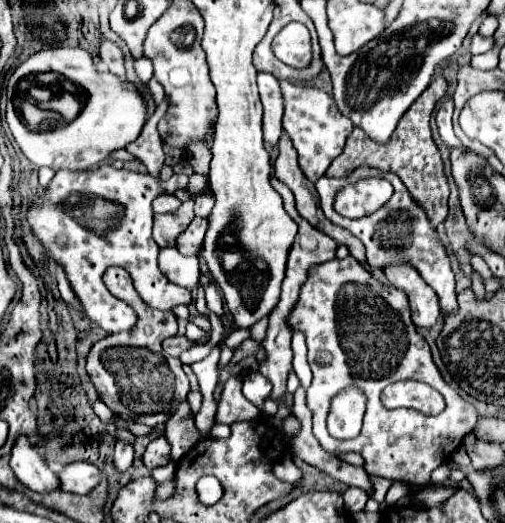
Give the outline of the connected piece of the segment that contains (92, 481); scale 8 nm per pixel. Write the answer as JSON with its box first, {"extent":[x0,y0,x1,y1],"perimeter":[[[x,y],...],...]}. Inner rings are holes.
{"extent":[58,461,104,495],"perimeter":[[[86,461],[70,463],[64,467],[64,471],[58,475],[62,481],[62,491],[70,491],[76,495],[86,495],[94,487],[98,487],[104,479],[102,471]]]}

